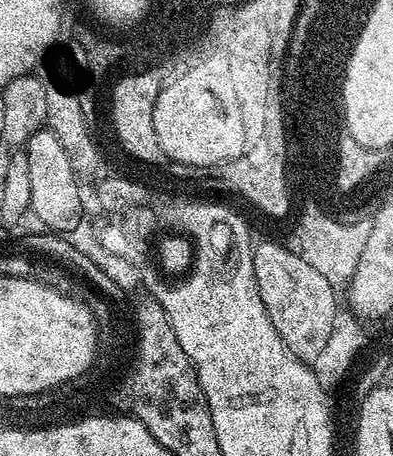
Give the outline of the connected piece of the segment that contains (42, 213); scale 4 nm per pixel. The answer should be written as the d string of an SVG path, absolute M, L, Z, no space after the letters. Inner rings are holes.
M39 129L29 137L26 152L30 165L31 218L36 218L42 225L40 227L49 232L64 233L68 226L67 231L76 223L76 218L81 218L82 212L73 173L68 169L68 159L61 151L61 143L52 131Z

